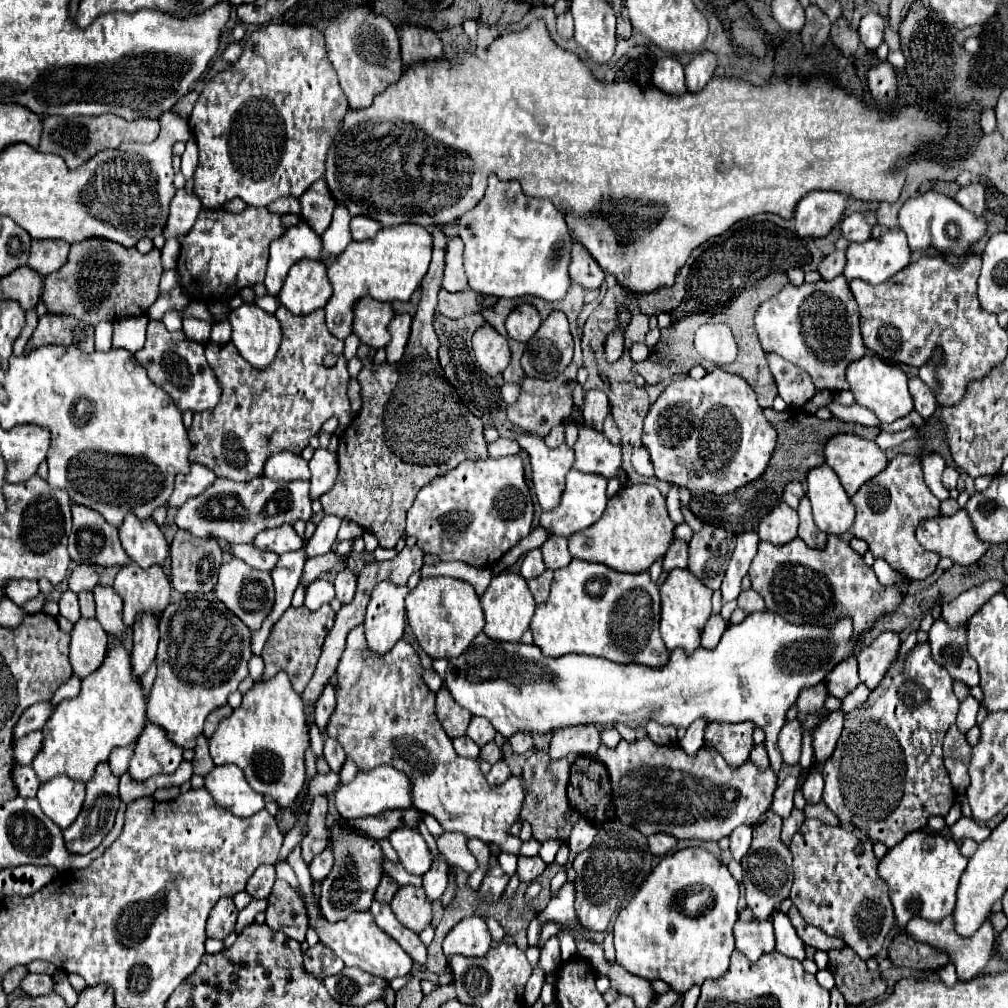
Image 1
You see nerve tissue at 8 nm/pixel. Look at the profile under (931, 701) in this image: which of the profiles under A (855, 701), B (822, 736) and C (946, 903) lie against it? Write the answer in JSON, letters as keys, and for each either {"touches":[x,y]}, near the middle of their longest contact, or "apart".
{"A":{"touches":[861,705]},"B":{"touches":[836,742]},"C":{"touches":[905,835]}}

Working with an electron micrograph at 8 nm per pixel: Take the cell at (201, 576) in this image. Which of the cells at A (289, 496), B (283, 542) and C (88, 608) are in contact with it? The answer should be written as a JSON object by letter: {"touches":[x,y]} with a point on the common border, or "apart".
{"A":{"touches":[197,536]},"B":"apart","C":"apart"}

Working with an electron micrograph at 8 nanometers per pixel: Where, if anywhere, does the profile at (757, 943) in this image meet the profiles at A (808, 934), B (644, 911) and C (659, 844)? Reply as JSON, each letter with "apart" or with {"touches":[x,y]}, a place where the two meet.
{"A":"apart","B":{"touches":[733,935]},"C":"apart"}

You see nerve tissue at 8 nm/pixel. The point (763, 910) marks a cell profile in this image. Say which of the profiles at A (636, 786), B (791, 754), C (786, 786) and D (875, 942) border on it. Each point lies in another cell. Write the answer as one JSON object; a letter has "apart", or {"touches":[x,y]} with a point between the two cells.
{"A":{"touches":[759,817]},"B":"apart","C":{"touches":[776,814]},"D":{"touches":[792,871]}}

